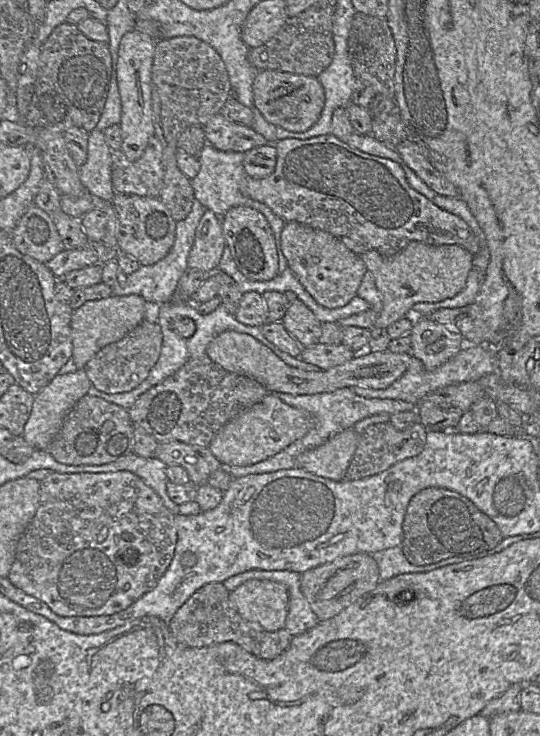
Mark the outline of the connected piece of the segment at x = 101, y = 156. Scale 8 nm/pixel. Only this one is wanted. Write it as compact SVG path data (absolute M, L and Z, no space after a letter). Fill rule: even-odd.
M95 129L88 135L87 160L78 169L84 188L106 201L112 201L115 194L111 180L111 154L103 133Z

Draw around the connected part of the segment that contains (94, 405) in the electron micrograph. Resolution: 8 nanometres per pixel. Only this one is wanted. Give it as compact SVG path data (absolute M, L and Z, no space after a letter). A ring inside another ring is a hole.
M86 394L68 412L48 451L62 464L104 465L131 454L133 447L134 428L128 410L102 398Z

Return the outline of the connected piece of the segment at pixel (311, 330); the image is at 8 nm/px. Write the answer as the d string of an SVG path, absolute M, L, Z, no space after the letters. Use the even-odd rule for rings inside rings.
M301 300L289 304L281 322L302 348L319 342L322 323Z

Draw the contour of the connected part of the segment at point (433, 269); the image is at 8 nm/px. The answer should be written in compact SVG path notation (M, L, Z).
M414 241L392 256L383 256L377 251L367 251L360 255L379 290L383 308L373 328L387 328L399 319L409 316L411 309L418 303L436 303L453 298L465 287L469 272L473 268L473 255L459 245L428 245Z

